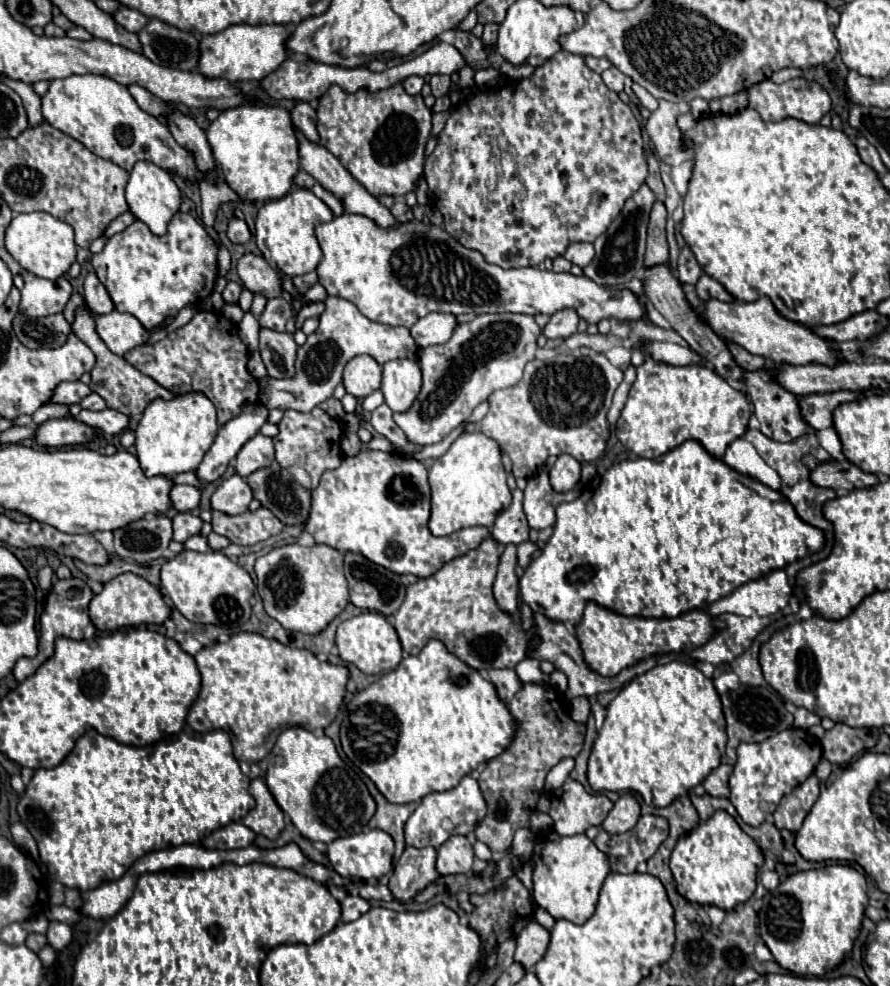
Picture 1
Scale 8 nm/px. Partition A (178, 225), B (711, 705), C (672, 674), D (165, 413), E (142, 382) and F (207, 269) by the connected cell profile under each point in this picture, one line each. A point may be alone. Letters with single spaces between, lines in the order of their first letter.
A F
B C
D
E

